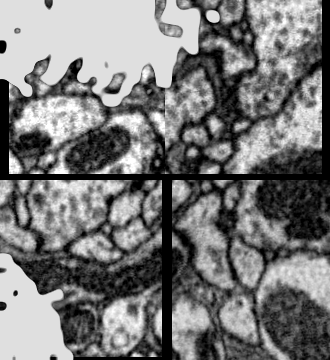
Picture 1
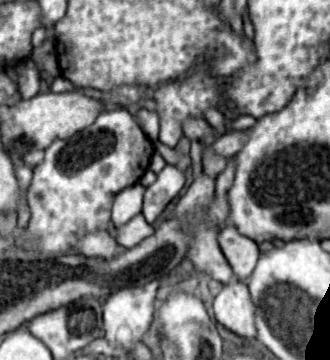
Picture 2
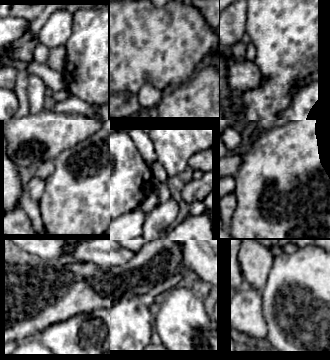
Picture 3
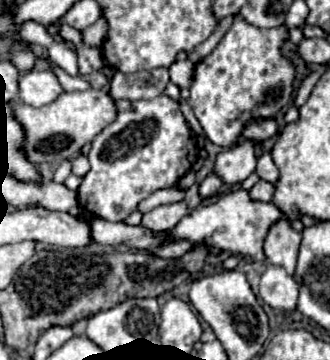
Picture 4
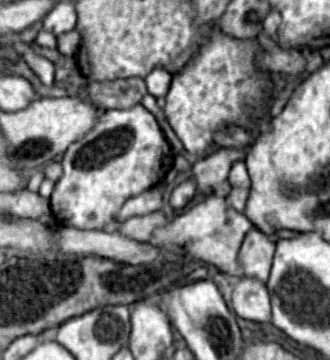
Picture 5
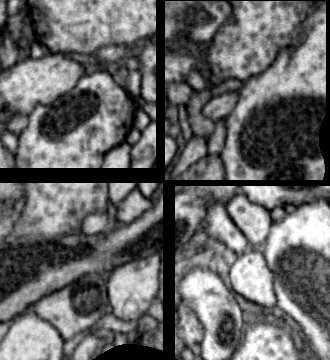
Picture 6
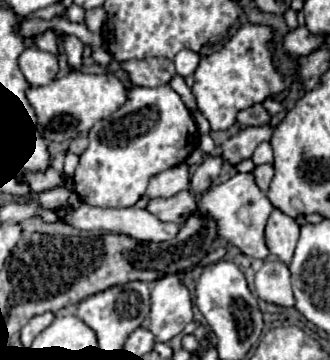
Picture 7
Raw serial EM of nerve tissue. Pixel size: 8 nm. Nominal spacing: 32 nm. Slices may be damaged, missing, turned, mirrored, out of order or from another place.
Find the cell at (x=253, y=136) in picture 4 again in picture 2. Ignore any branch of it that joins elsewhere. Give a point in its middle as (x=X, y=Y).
(x=195, y=129)

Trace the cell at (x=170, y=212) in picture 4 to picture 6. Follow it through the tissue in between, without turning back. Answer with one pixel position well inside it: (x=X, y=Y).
(x=135, y=205)

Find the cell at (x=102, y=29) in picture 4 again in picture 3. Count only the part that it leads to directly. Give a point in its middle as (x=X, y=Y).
(x=57, y=57)

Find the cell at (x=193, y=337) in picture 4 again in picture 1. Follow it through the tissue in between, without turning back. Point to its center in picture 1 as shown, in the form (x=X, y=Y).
(x=123, y=322)

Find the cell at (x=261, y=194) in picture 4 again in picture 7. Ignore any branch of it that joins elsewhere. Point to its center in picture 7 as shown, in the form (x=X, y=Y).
(x=262, y=175)

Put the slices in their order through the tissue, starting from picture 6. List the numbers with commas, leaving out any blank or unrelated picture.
6, 2, 1, 3, 7, 5, 4

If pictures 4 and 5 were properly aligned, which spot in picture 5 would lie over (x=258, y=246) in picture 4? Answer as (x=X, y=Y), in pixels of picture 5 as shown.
(x=230, y=257)

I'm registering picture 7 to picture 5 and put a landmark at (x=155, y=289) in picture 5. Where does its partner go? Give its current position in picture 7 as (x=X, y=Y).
(x=176, y=268)

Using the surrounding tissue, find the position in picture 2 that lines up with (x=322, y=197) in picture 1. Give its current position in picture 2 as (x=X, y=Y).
(x=313, y=185)

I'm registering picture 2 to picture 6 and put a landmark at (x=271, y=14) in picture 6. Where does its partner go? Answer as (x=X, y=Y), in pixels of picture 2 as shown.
(x=291, y=55)

